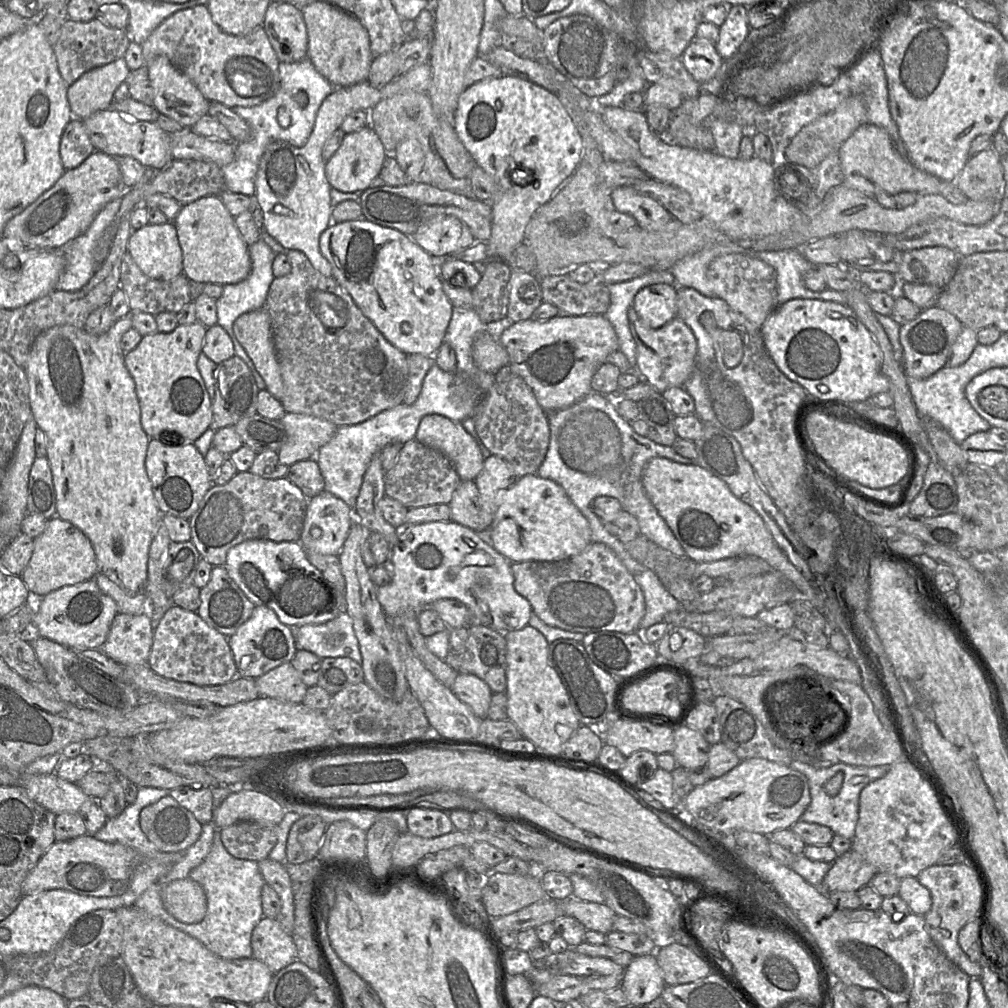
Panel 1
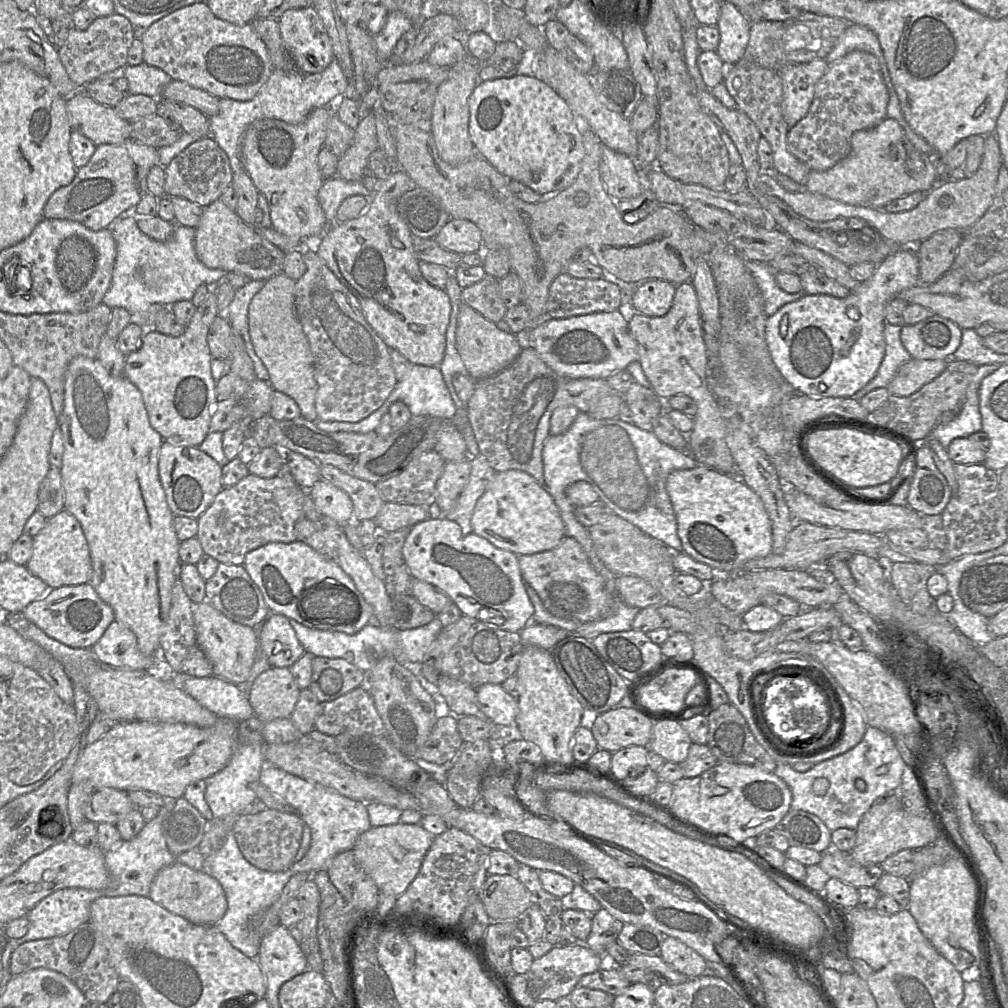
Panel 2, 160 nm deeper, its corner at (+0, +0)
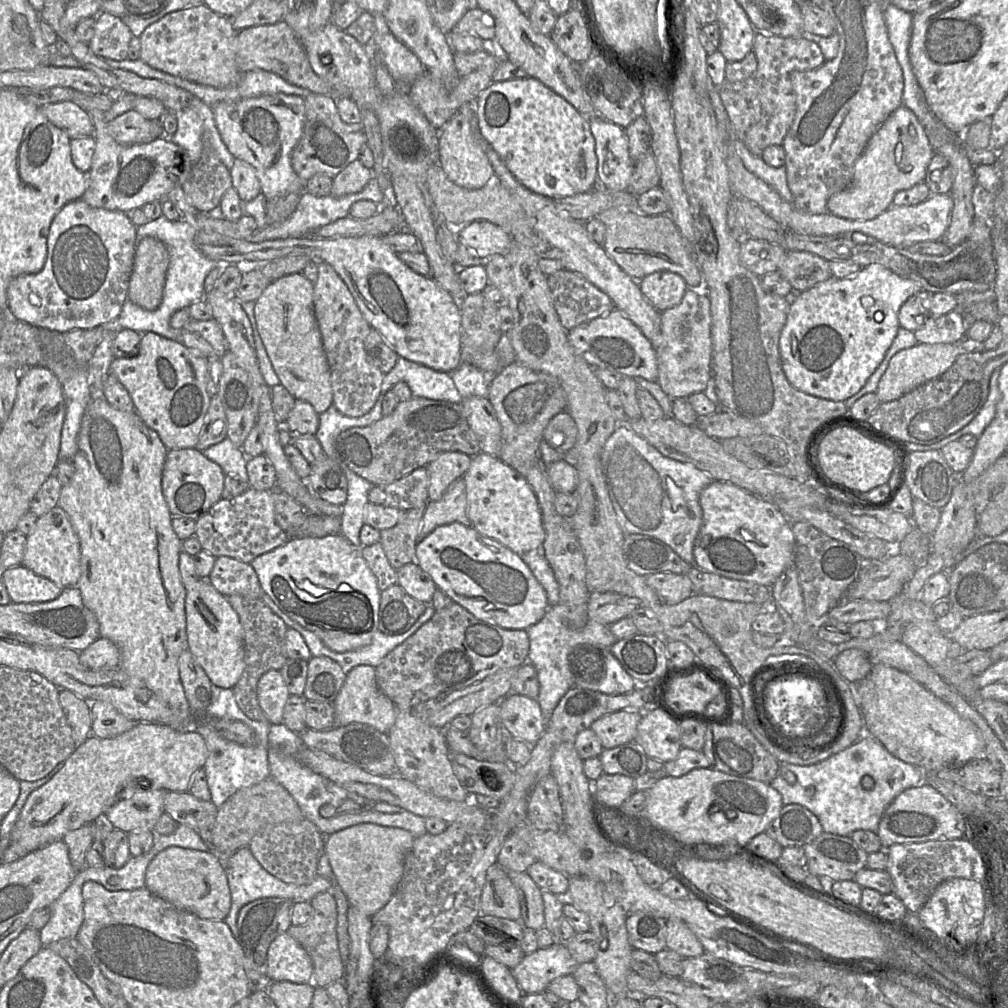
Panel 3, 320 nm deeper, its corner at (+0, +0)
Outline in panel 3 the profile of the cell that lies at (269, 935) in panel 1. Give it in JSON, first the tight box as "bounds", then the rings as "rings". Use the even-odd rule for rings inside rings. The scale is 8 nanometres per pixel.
{"bounds":[267,932,313,983],"rings":[[[284,932],[277,936],[269,946],[267,974],[272,982],[311,983],[313,962],[302,945]]]}

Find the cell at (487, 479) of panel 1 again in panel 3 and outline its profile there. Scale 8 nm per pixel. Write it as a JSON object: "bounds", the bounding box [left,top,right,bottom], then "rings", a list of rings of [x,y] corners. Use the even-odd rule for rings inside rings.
{"bounds":[417,477,472,543],"rings":[[[462,477],[452,482],[439,500],[428,501],[417,543],[437,527],[453,522],[459,522],[467,527],[472,526],[467,516],[466,486]]]}

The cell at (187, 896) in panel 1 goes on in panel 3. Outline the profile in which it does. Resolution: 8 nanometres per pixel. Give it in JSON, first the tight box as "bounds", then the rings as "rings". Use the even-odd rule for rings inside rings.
{"bounds":[145,846,231,920],"rings":[[[178,846],[162,850],[147,867],[145,887],[173,906],[202,919],[224,920],[231,908],[231,894],[224,864],[210,851]]]}

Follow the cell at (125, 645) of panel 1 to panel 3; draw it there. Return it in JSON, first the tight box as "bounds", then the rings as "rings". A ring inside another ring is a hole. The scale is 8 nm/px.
{"bounds":[79,637,120,670],"rings":[[[98,637],[79,652],[81,664],[89,669],[101,670],[119,667],[120,651],[109,639]]]}

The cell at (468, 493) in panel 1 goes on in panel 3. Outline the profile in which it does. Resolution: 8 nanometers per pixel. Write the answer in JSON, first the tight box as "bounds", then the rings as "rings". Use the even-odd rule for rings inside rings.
{"bounds":[427,452,471,500],"rings":[[[444,452],[427,465],[429,500],[439,500],[450,484],[461,478],[471,464],[471,457],[462,452]]]}

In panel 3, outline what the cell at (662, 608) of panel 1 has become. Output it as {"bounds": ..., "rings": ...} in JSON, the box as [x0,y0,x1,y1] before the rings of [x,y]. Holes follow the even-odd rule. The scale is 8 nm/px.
{"bounds":[527,603,617,727],"rings":[[[558,603],[549,607],[539,622],[527,629],[530,641],[528,662],[537,671],[539,681],[537,700],[545,719],[545,727],[560,699],[575,685],[575,679],[569,664],[570,653],[582,644],[609,649],[617,641],[617,638],[610,631],[609,625],[589,619],[583,628],[572,629],[568,626],[567,617],[567,606]]]}

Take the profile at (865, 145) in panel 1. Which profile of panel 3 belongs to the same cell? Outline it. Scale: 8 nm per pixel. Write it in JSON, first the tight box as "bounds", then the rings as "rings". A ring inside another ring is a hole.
{"bounds":[828,106,934,220],"rings":[[[900,106],[871,136],[855,162],[851,184],[828,199],[828,211],[838,217],[853,220],[877,217],[892,205],[897,192],[924,181],[934,153],[917,116],[909,108]]]}

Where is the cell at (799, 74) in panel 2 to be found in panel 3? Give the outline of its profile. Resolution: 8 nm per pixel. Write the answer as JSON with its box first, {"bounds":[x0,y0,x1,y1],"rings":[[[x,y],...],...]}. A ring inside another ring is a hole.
{"bounds":[719,34,825,149],"rings":[[[757,34],[753,45],[757,57],[756,73],[743,81],[725,80],[719,85],[719,95],[738,140],[751,140],[761,149],[782,145],[796,113],[796,97],[790,81],[793,71],[820,68],[825,57],[812,36],[781,37]]]}

